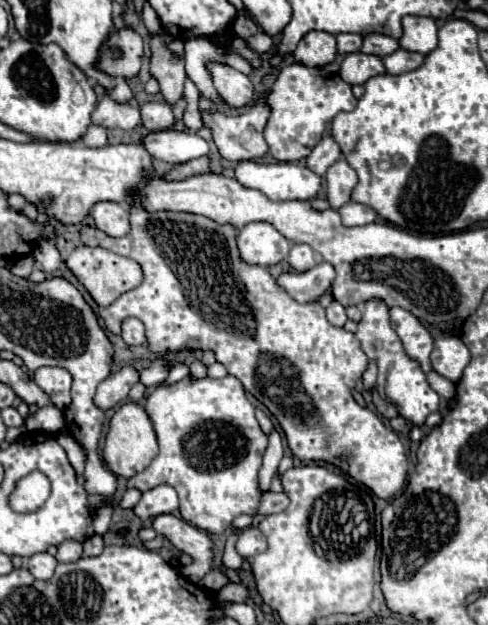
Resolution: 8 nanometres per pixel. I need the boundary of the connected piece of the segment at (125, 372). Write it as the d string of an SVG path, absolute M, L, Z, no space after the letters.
M123 367L117 373L111 373L99 387L97 393L93 397L95 405L101 411L107 411L111 407L115 407L117 403L127 399L129 389L139 381L139 373L133 367Z

